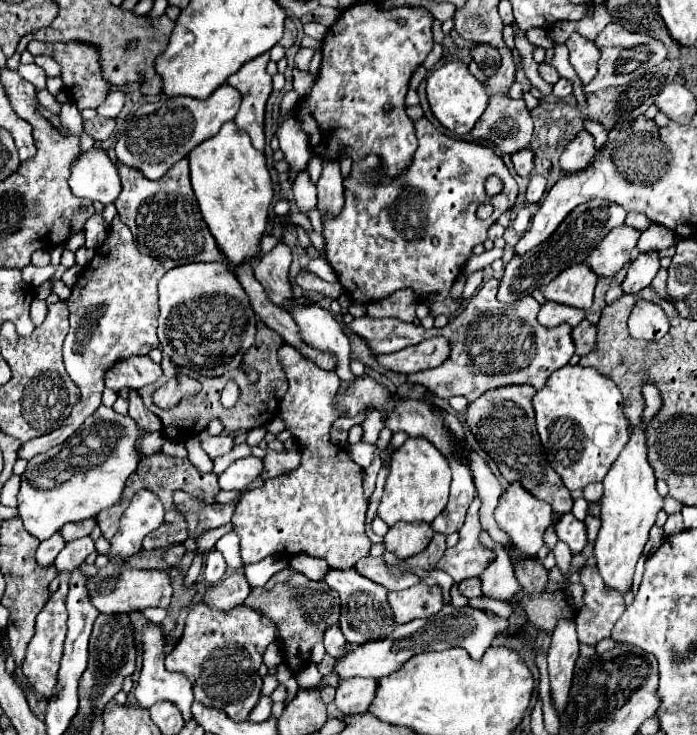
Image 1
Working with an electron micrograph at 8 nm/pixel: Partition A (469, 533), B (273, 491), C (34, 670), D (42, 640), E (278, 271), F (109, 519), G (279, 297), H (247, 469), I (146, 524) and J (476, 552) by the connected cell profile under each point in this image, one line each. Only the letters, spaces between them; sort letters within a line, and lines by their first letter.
A J
B
C D
E G
F
H
I

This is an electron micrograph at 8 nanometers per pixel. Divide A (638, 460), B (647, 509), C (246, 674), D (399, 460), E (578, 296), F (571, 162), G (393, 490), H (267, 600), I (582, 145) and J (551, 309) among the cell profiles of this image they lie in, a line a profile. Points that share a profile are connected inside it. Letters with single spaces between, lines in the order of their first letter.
A B
C
D G
E
F I
H
J

